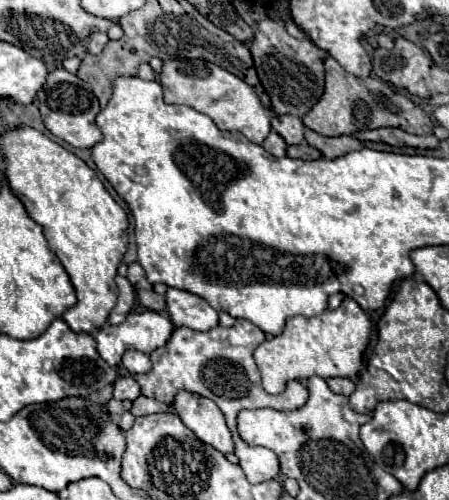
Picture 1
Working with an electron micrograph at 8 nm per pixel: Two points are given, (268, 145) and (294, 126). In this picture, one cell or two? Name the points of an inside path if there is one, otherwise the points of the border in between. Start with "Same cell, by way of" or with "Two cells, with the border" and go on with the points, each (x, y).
Two cells, with the border (272, 130), (274, 132), (277, 132), (278, 136), (281, 136), (282, 140), (285, 140), (288, 146)

